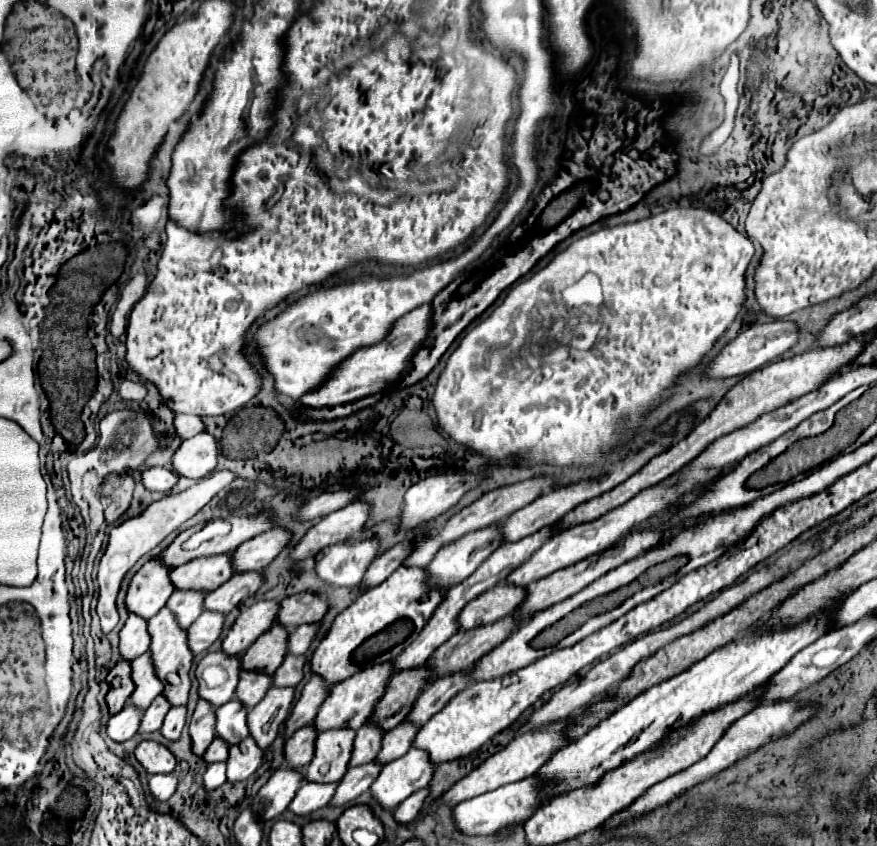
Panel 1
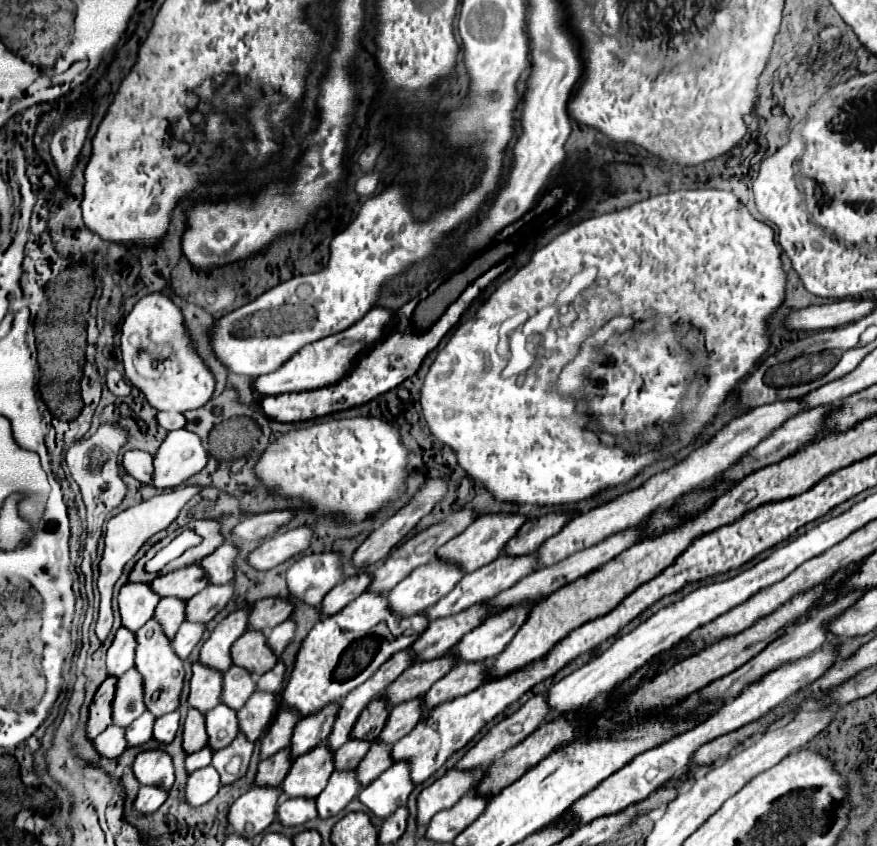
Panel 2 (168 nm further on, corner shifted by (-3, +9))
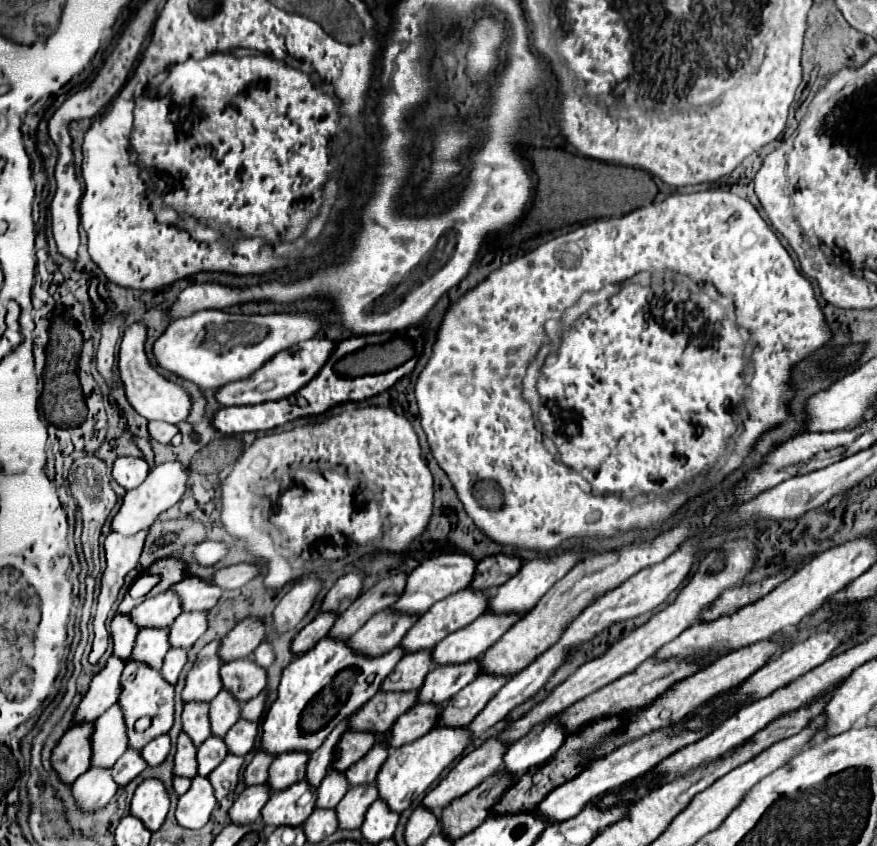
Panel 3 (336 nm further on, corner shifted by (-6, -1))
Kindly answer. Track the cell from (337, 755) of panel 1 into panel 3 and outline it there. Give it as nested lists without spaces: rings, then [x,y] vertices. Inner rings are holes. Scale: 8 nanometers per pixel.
[[[300,780],[294,788],[286,788],[286,792],[270,796],[268,804],[262,808],[262,822],[266,826],[302,826],[314,810],[316,794],[316,788],[308,780]]]

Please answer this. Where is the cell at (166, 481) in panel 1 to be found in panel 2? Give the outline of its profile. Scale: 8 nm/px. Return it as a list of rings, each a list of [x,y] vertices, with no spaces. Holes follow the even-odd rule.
[[[129,450],[123,454],[123,462],[121,466],[125,468],[125,472],[133,478],[137,478],[139,482],[149,484],[151,480],[151,454],[143,452],[143,450]]]

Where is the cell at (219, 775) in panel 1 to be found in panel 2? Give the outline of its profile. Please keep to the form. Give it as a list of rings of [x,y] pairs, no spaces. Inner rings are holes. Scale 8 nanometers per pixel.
[[[213,766],[201,768],[201,770],[197,770],[197,772],[187,776],[185,800],[193,808],[203,806],[205,802],[209,802],[217,794],[219,788],[221,788],[221,782],[219,782],[217,770]]]

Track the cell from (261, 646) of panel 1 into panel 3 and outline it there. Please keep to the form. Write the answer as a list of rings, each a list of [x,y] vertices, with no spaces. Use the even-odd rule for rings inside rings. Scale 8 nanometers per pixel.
[[[240,658],[234,662],[226,662],[220,668],[222,684],[230,690],[240,702],[246,702],[258,696],[268,682],[268,674],[264,668],[258,668],[252,658]]]

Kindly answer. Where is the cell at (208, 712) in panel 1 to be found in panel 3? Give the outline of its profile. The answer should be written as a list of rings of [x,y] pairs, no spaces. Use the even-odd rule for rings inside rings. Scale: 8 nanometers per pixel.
[[[182,732],[178,736],[178,750],[176,750],[176,758],[174,758],[174,774],[194,778],[196,772],[198,772],[198,762],[196,762],[194,742],[190,740],[190,736],[186,736],[186,732]]]

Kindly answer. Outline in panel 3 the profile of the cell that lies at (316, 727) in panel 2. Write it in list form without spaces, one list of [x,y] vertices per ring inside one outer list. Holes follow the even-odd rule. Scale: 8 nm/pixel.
[[[286,752],[286,756],[276,756],[270,766],[270,790],[280,792],[298,780],[304,780],[308,760],[310,756],[306,756],[306,752]]]

